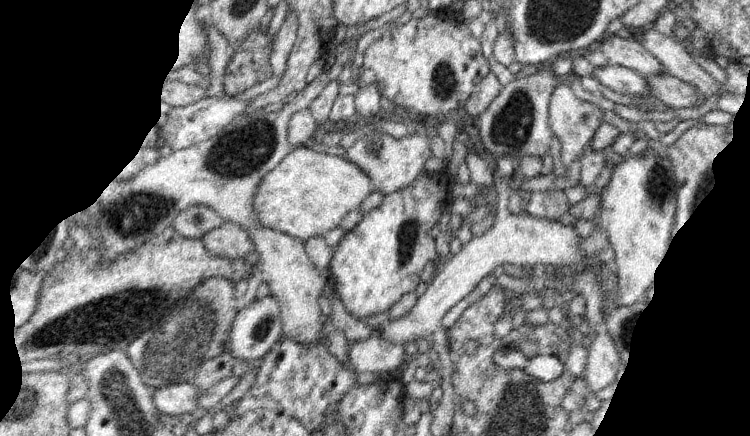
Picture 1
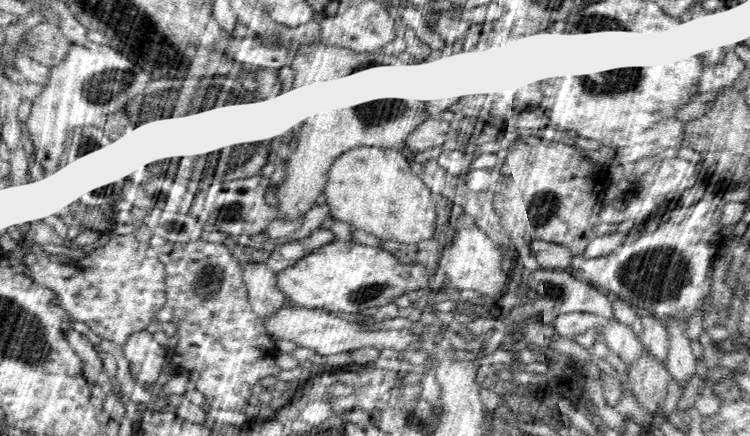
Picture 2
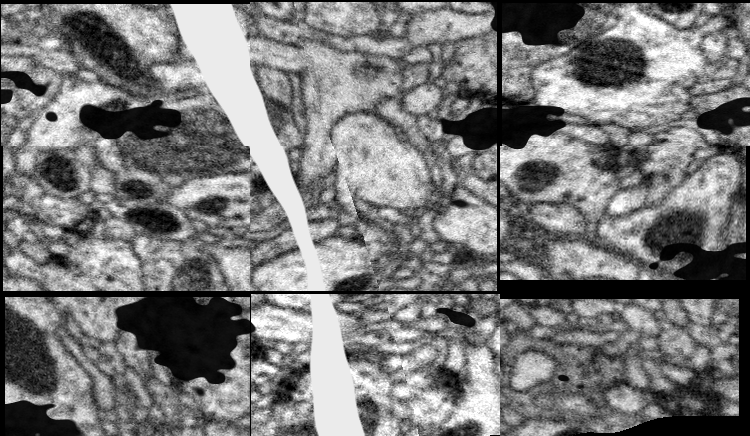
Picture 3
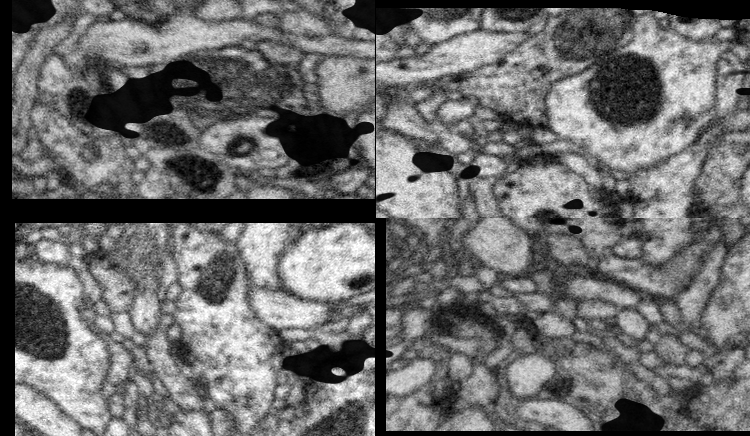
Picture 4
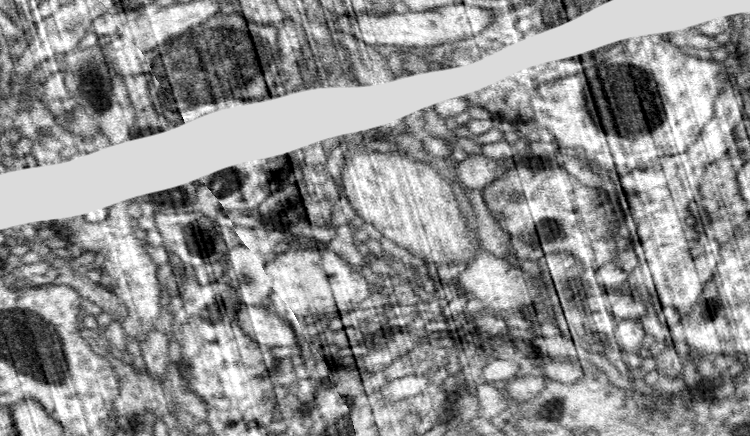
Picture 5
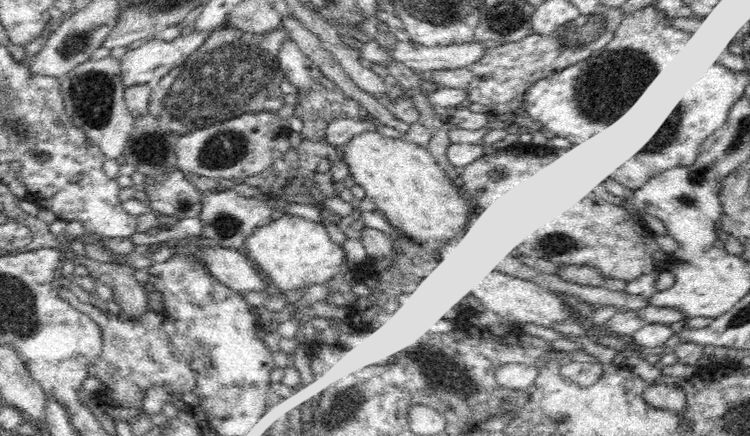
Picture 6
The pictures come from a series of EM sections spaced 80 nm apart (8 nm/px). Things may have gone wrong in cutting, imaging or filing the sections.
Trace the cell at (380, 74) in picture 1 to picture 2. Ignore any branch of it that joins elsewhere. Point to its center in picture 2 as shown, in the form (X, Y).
(550, 191)

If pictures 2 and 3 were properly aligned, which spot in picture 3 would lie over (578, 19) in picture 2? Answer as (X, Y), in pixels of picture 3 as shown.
(584, 46)

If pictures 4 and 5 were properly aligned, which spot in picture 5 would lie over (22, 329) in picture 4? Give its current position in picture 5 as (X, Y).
(21, 351)

